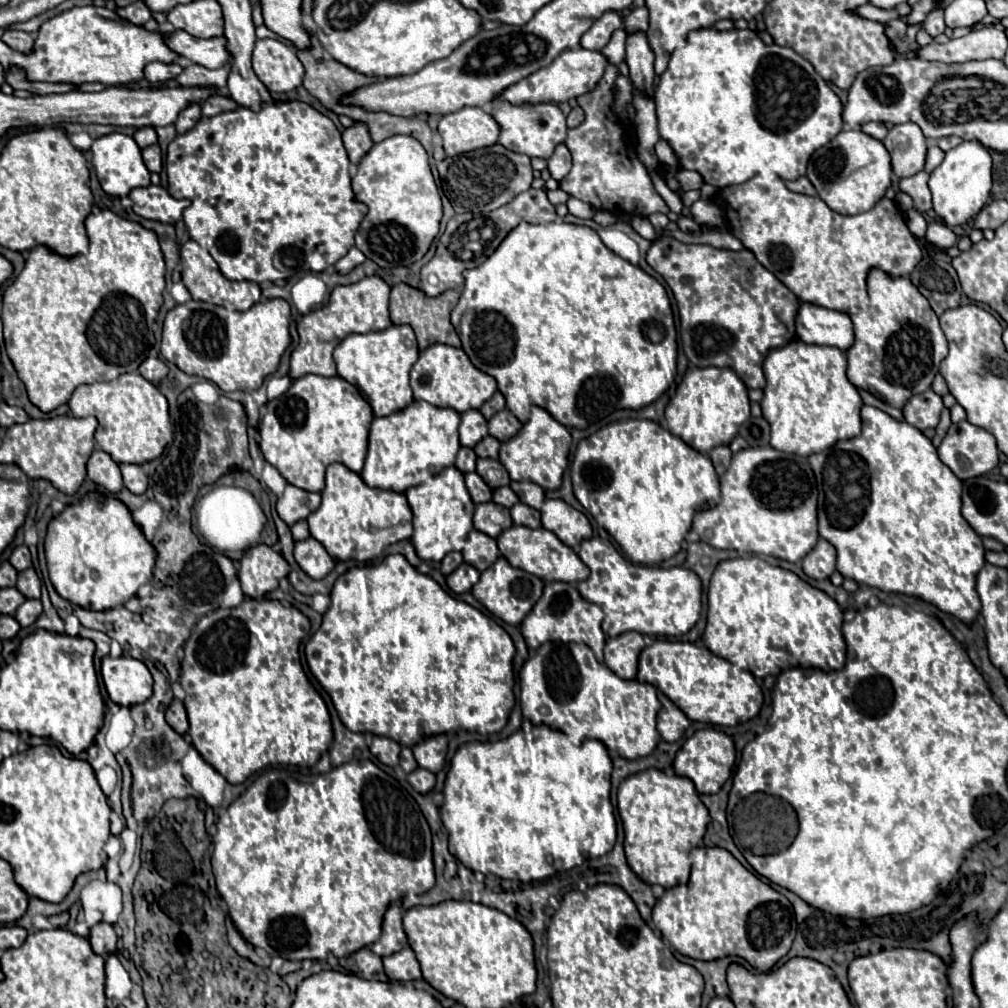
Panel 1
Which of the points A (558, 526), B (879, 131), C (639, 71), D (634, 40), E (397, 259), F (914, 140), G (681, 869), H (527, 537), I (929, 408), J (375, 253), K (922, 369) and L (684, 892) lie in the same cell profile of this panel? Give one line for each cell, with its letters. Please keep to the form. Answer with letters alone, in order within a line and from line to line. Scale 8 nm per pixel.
A
B
C D
E J
F
G
H
I
K
L

